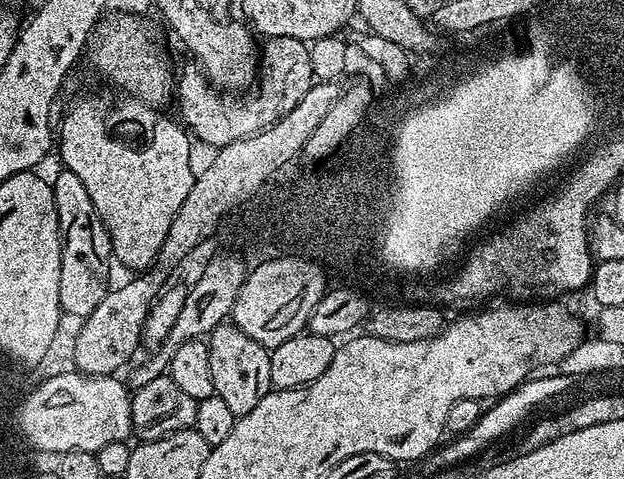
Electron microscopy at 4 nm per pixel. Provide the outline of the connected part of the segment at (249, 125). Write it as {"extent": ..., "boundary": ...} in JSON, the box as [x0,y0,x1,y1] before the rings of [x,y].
{"extent":[176,35,316,147],"boundary":[[[280,35],[265,38],[261,46],[260,68],[256,82],[258,93],[251,92],[246,95],[251,97],[246,97],[243,101],[230,101],[226,105],[225,99],[222,98],[225,96],[207,81],[197,64],[190,63],[183,73],[177,74],[176,101],[178,97],[178,109],[182,112],[181,120],[185,128],[197,140],[221,147],[234,140],[255,136],[277,124],[304,99],[304,95],[307,95],[314,84],[316,78],[312,71],[309,44],[300,39],[292,39],[288,35]]]}

